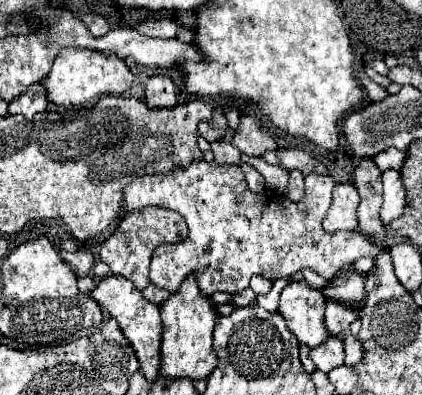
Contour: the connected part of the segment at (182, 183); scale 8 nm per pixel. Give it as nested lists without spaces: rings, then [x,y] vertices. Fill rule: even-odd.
[[[194,160],[186,170],[178,170],[172,174],[150,174],[150,176],[146,174],[132,180],[124,188],[124,200],[126,200],[126,212],[142,210],[146,206],[160,206],[180,212],[188,222],[190,234],[184,242],[158,246],[154,250],[152,270],[150,270],[152,284],[174,294],[180,282],[184,280],[184,276],[192,272],[196,276],[202,294],[212,296],[214,292],[230,292],[230,294],[242,292],[244,288],[248,288],[250,278],[256,274],[268,280],[278,280],[278,278],[288,278],[302,268],[310,268],[322,278],[330,280],[340,268],[352,264],[354,260],[380,254],[380,246],[364,238],[360,232],[336,232],[336,234],[324,232],[322,220],[330,208],[332,190],[334,190],[334,182],[330,176],[308,174],[306,196],[302,202],[294,204],[284,194],[278,192],[270,192],[270,190],[264,190],[260,194],[250,192],[240,166],[222,166],[216,162]]]

